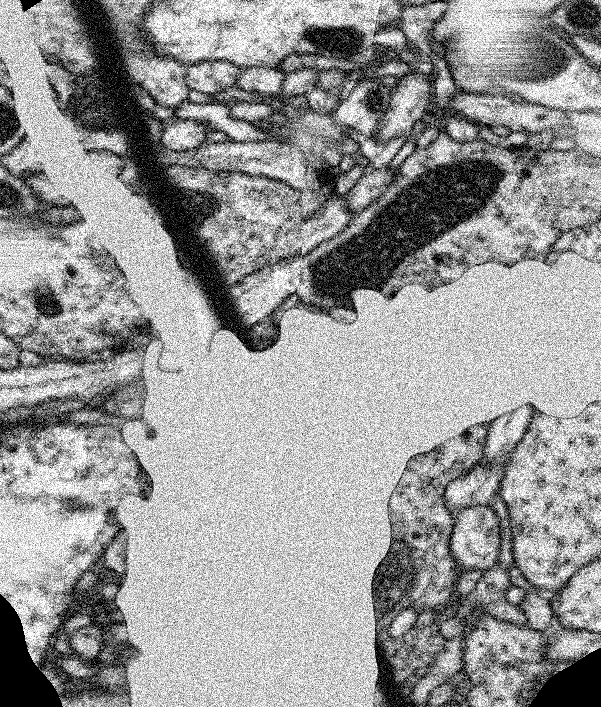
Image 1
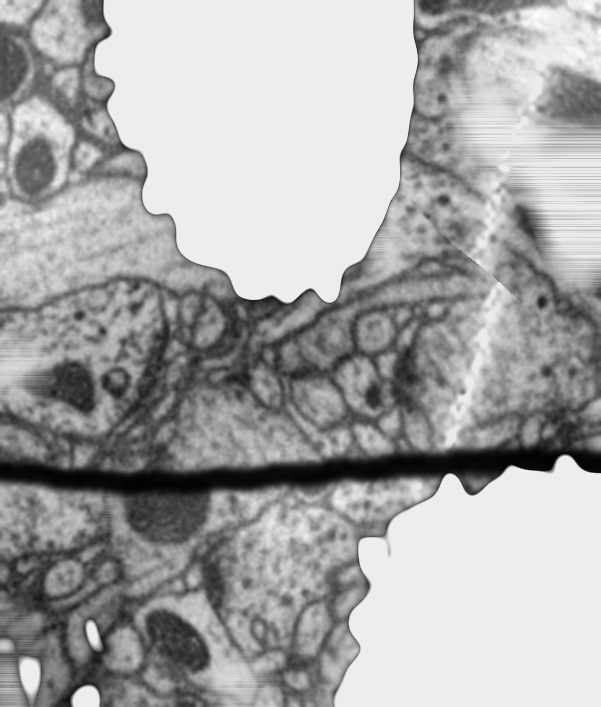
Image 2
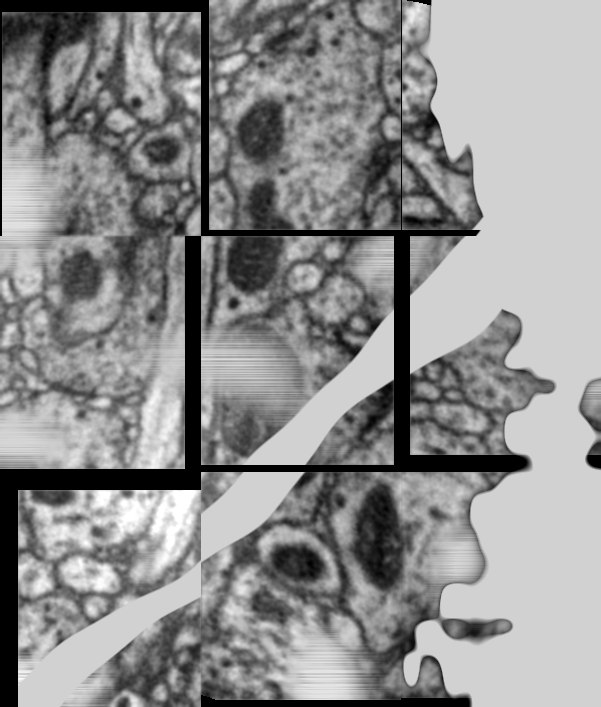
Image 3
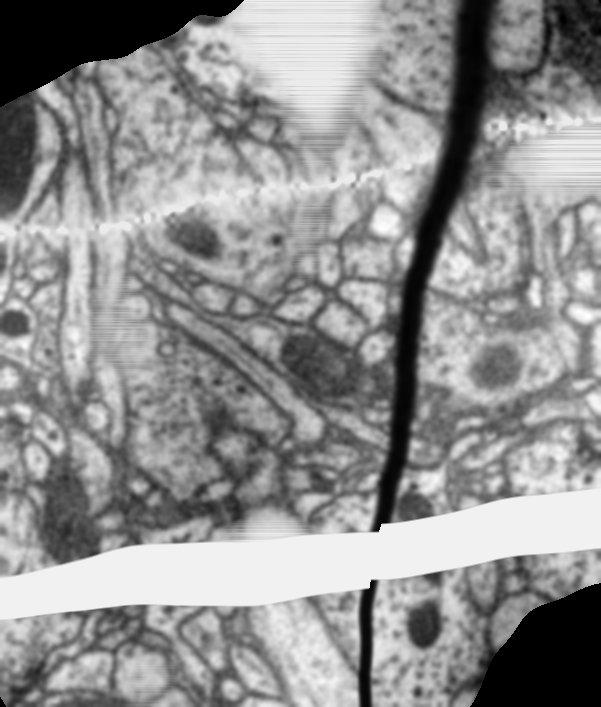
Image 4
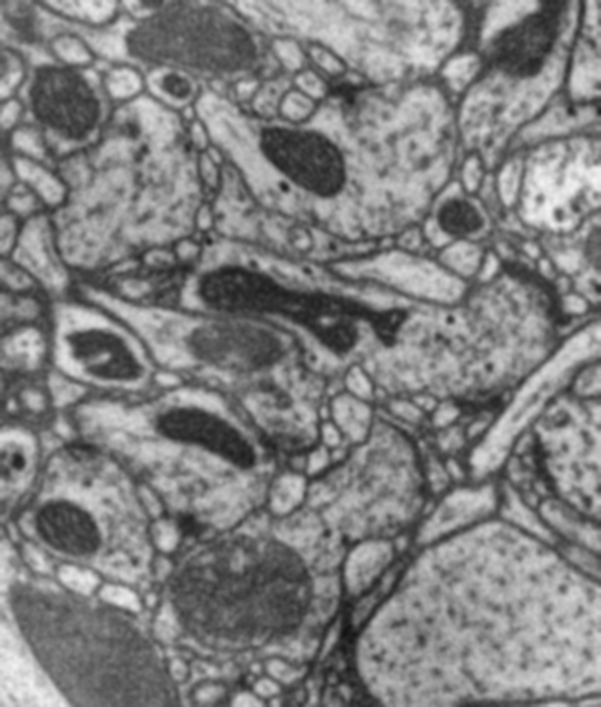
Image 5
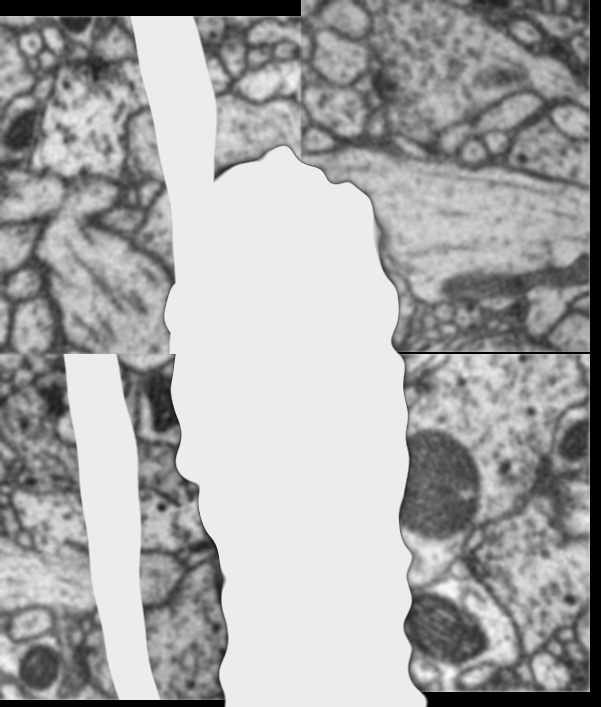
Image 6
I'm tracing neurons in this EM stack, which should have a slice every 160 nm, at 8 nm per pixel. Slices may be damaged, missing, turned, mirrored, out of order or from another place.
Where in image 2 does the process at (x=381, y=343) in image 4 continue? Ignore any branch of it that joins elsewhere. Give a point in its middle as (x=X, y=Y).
(x=267, y=384)

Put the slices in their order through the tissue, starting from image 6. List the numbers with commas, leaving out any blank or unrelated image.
6, 2, 4, 1, 3, 5

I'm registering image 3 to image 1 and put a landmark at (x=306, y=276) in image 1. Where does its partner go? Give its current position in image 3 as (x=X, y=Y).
(x=230, y=276)

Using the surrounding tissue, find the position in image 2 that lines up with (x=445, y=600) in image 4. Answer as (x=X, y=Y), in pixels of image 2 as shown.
(x=41, y=413)

